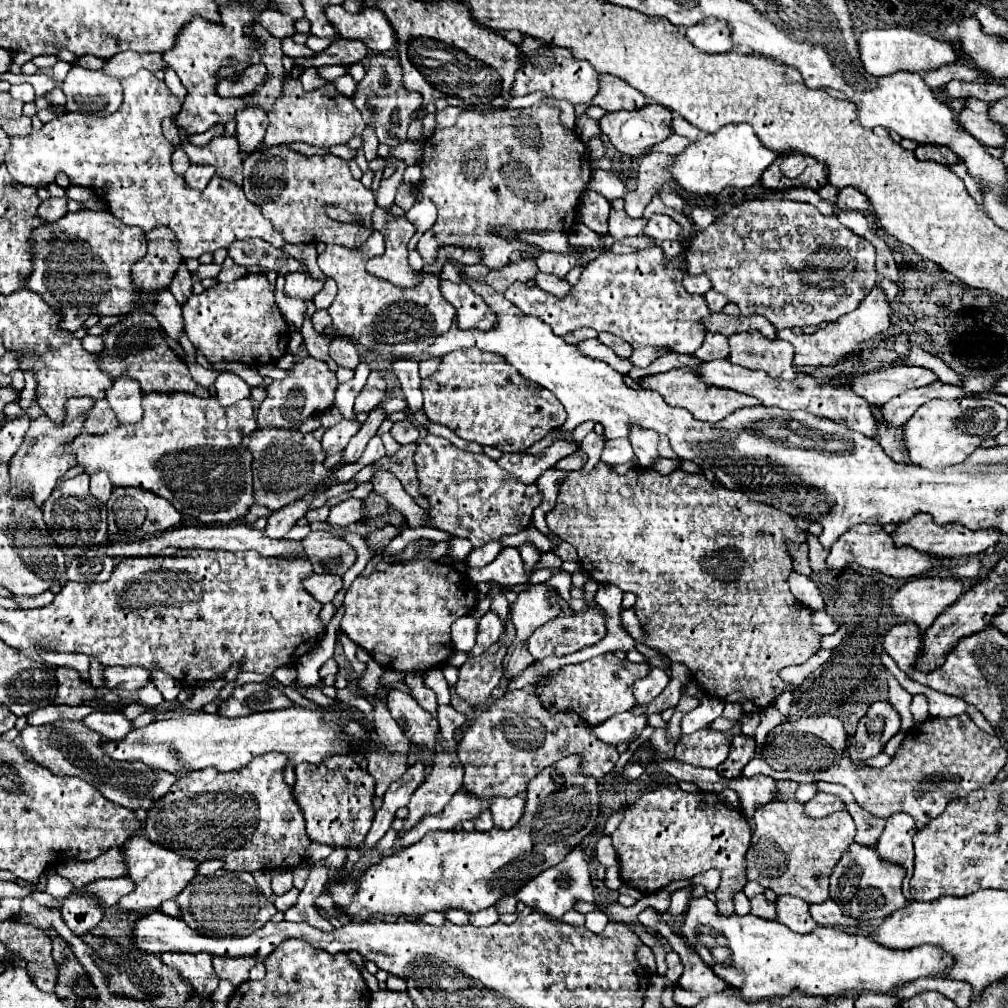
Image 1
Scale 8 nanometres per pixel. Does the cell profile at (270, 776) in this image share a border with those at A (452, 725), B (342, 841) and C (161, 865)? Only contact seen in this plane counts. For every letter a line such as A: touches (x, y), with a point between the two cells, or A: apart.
A: apart
B: touches (303, 814)
C: touches (171, 849)

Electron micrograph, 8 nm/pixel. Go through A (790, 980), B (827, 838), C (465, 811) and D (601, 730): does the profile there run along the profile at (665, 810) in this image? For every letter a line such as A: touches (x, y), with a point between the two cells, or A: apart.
A: touches (721, 913)
B: touches (746, 852)
C: apart
D: apart

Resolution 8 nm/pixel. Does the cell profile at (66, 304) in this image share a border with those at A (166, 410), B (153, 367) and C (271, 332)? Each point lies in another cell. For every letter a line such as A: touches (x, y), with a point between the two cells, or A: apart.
A: apart
B: touches (147, 313)
C: touches (183, 318)

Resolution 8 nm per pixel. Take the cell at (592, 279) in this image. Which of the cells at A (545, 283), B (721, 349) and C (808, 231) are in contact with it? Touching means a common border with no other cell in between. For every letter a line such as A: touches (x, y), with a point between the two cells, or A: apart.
A: touches (552, 293)
B: touches (702, 343)
C: touches (685, 265)

